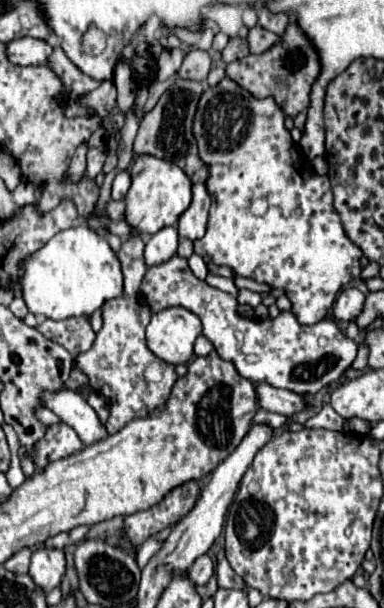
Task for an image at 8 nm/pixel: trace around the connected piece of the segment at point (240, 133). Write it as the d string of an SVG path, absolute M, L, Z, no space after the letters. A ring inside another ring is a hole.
M224 77L214 87L204 85L192 131L198 141L198 157L206 163L210 173L206 189L212 199L208 229L202 239L194 241L194 253L200 255L206 265L214 263L216 267L230 267L236 277L248 277L274 289L284 289L300 325L322 321L334 305L336 293L348 285L356 273L360 275L362 257L360 247L344 233L340 215L334 211L330 179L316 175L306 159L298 155L298 145L284 127L284 113L276 101L272 97L252 97L252 93L242 89L230 77ZM256 199L268 201L268 211L262 217L250 213L250 203Z

